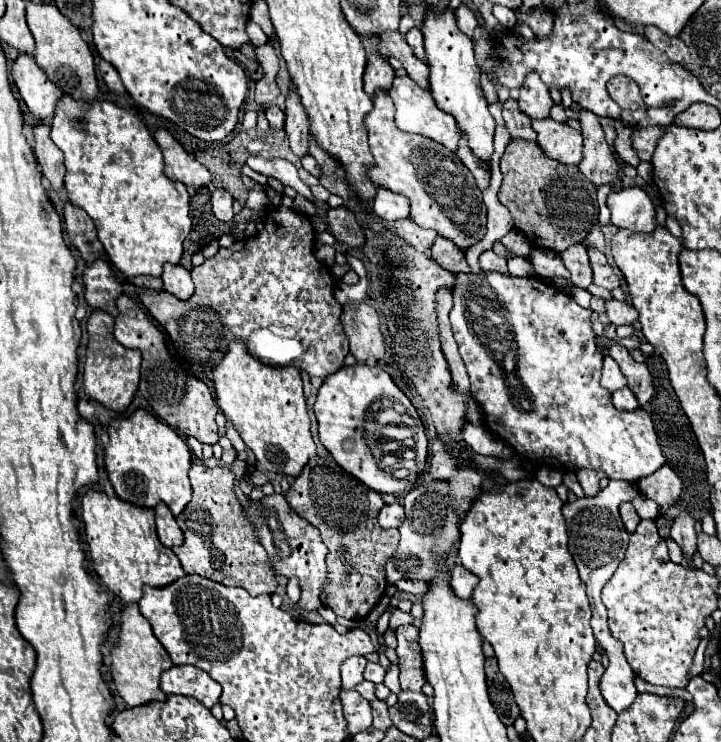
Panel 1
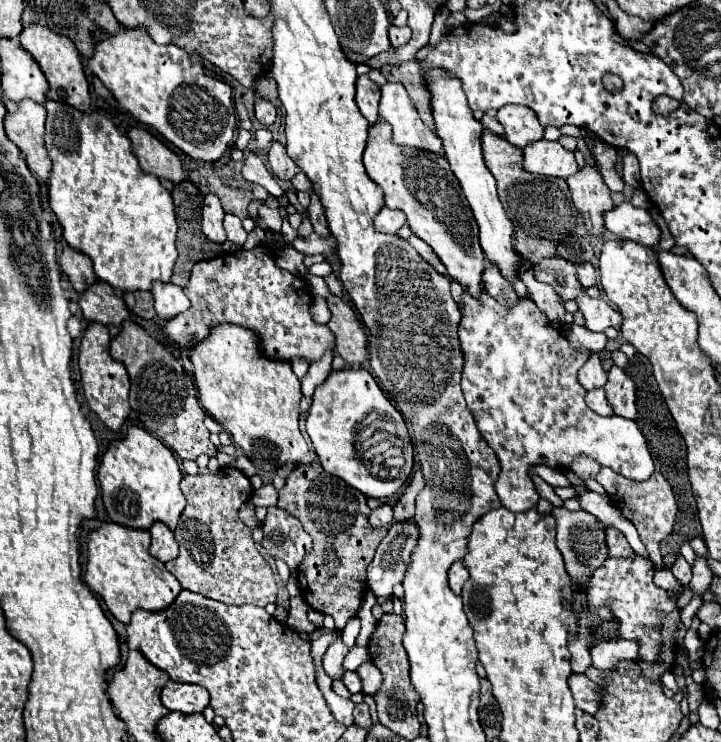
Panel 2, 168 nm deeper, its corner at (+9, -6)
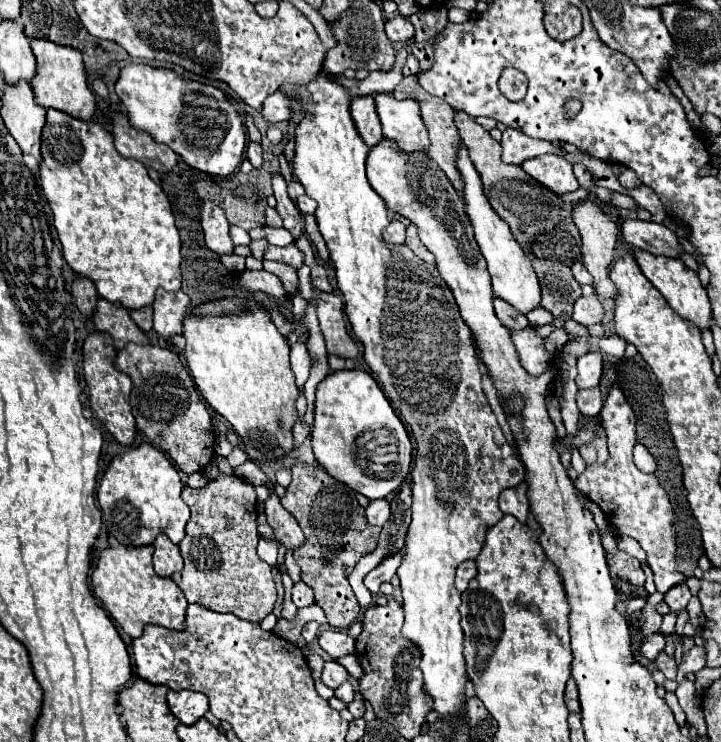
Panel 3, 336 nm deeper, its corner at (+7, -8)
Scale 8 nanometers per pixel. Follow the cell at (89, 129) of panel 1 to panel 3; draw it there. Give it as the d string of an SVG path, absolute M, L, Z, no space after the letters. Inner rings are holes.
M47 110L47 122L41 134L41 158L41 186L53 212L63 256L77 276L89 278L101 298L121 302L127 310L151 306L157 288L181 290L181 240L171 204L141 162L123 158L115 150L113 136L101 124L81 122L59 110Z

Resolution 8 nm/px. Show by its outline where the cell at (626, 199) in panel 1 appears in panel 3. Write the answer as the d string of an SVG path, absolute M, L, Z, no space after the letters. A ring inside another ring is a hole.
M625 220L621 226L621 236L631 246L637 246L641 250L647 250L657 256L667 258L679 258L683 248L679 244L679 238L657 222L641 222L641 220Z

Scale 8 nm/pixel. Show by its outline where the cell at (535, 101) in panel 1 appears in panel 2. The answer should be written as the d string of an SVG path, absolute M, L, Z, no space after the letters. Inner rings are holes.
M507 104L499 108L497 120L503 124L505 136L513 146L525 148L529 142L543 138L543 126L539 124L537 114L527 106Z

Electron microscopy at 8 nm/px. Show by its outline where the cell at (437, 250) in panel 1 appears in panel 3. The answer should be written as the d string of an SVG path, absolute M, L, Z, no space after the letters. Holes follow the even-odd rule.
M409 224L407 226L407 242L405 242L419 258L423 258L425 262L435 262L435 256L419 242L419 238L417 238L417 226L415 224Z

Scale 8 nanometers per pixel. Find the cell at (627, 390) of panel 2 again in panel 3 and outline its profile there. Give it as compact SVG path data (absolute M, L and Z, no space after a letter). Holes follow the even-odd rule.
M613 386L611 392L607 394L601 418L607 430L609 458L603 464L589 464L585 472L579 474L579 478L575 480L575 486L581 494L585 494L603 510L607 522L619 532L619 536L631 536L641 544L641 548L647 552L649 566L655 574L655 586L661 594L665 594L673 586L679 586L687 580L687 576L681 574L675 562L677 542L675 542L673 508L669 496L659 486L653 474L645 474L637 470L633 464L631 448L635 446L635 416L623 392L617 386Z

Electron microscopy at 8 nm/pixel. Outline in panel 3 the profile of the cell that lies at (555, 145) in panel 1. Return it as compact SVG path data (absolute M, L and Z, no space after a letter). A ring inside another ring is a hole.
M545 154L539 158L531 158L531 160L523 162L521 166L533 180L537 180L541 186L549 188L557 196L575 192L579 188L577 180L573 176L573 166L561 156Z

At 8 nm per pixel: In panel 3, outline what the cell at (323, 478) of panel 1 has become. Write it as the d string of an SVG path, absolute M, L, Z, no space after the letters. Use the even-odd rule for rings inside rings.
M295 464L291 468L293 480L281 504L299 522L305 544L295 548L295 560L301 566L301 580L313 588L315 602L323 608L329 626L349 628L361 614L361 606L347 582L349 572L359 562L359 558L371 548L381 532L379 526L371 526L365 520L365 510L359 506L355 492L331 478L323 468L309 464Z

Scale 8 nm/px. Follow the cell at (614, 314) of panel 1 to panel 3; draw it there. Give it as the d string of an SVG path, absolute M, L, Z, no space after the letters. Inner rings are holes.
M579 296L573 304L573 320L583 324L583 326L591 326L591 324L599 324L603 318L603 306L599 302L597 296Z

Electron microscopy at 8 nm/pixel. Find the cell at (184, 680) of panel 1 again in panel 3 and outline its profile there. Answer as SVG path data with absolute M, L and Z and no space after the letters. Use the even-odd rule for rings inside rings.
M169 690L167 704L171 712L179 718L179 722L185 726L195 724L209 710L207 696L201 692L191 692L191 690L179 690L179 692Z

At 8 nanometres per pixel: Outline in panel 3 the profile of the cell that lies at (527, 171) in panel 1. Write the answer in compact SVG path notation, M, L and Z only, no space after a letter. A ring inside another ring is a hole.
M455 112L455 126L469 150L469 158L475 170L481 176L483 192L491 208L509 224L515 240L519 244L531 244L531 236L537 236L539 232L543 232L543 228L555 228L555 220L561 220L561 212L563 212L559 206L559 196L547 192L547 188L531 180L531 176L527 176L521 166L503 164L499 142L493 140L491 134L483 126L479 126L469 114Z

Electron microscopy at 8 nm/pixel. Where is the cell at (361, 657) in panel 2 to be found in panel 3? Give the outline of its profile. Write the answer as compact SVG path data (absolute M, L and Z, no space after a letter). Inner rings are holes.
M335 660L325 662L321 680L323 680L331 690L335 690L335 688L339 688L339 686L347 680L347 670L345 670L341 664L337 664Z

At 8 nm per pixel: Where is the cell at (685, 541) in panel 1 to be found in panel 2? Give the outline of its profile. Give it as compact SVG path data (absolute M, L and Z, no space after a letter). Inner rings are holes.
M677 554L671 572L675 574L675 578L677 578L681 584L689 584L689 582L691 582L691 566L689 566L689 562L687 562L681 554Z

